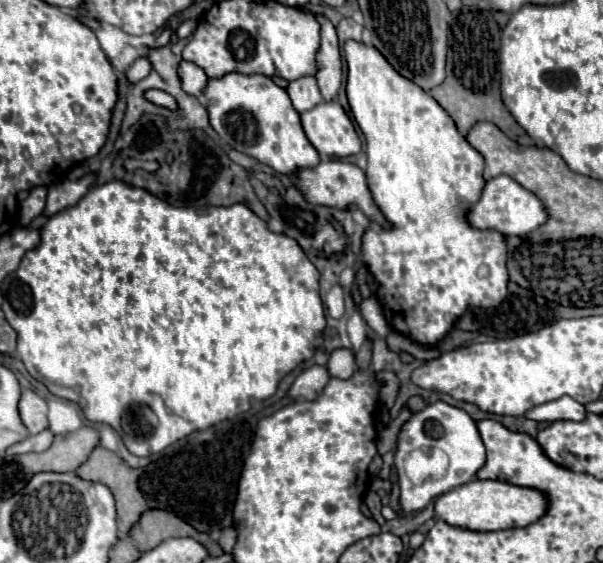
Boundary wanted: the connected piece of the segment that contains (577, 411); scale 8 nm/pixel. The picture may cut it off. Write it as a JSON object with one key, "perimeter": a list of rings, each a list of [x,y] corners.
{"perimeter":[[[564,397],[564,399],[552,401],[552,403],[536,405],[530,411],[526,411],[524,417],[530,419],[530,421],[536,421],[536,423],[544,423],[544,421],[554,423],[554,421],[564,421],[564,419],[584,421],[586,419],[586,409],[578,401],[574,401],[570,397]]]}

